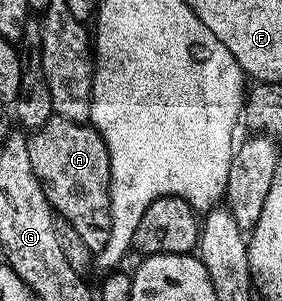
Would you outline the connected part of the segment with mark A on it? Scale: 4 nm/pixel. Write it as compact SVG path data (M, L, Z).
M53 117L47 125L40 128L28 140L30 161L34 165L34 173L48 199L48 205L55 214L61 215L74 227L75 232L85 241L86 248L95 253L103 249L106 241L110 241L110 153L106 141L87 122L75 123L69 119Z

